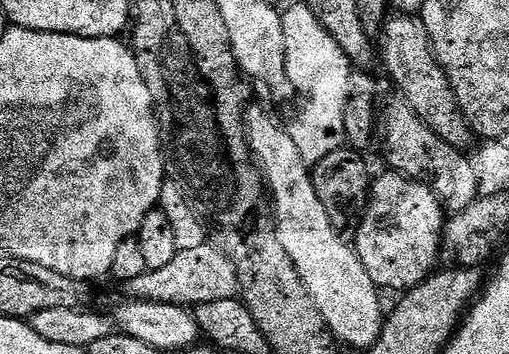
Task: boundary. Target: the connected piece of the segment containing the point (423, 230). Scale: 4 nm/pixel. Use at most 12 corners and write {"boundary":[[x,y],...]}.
{"boundary":[[393,170],[371,184],[353,246],[376,287],[440,266],[445,208]]}

